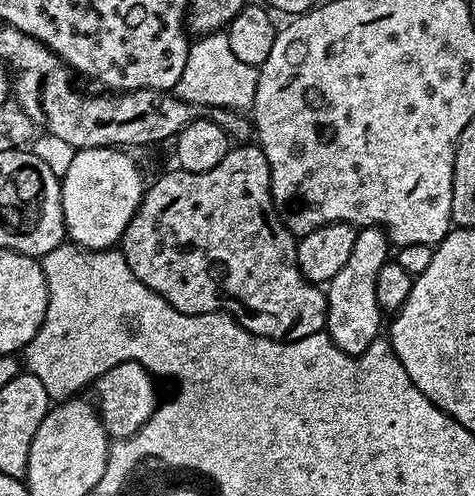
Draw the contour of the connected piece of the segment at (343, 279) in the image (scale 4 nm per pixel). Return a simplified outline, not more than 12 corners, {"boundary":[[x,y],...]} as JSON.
{"boundary":[[357,229],[327,283],[326,333],[344,354],[381,337],[378,272],[388,235]]}

